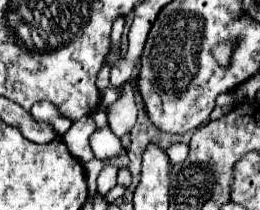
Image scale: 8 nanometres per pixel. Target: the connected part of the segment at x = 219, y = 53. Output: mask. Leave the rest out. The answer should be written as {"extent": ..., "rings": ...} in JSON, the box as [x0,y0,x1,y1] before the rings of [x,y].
{"extent":[211,41,235,67],"rings":[[[225,41],[225,43],[215,45],[215,49],[211,49],[211,53],[213,53],[213,57],[215,57],[215,61],[217,61],[219,65],[227,67],[229,61],[231,61],[233,49],[235,49],[235,43],[233,43],[233,41]]]}

